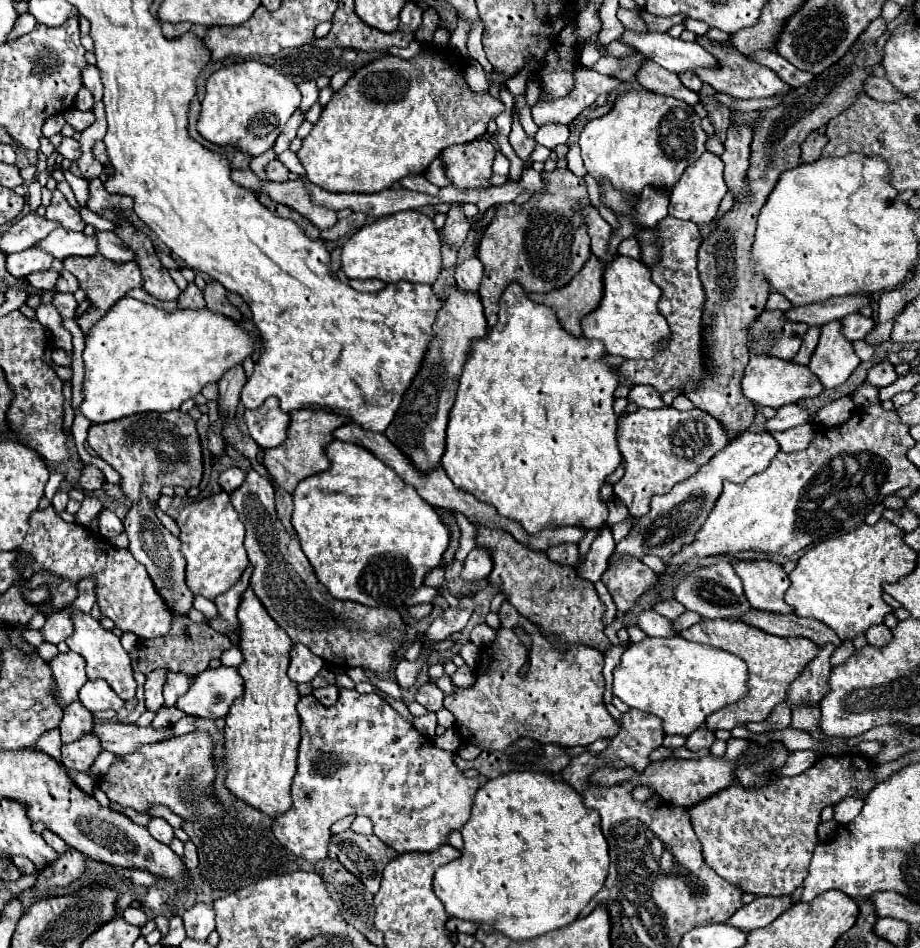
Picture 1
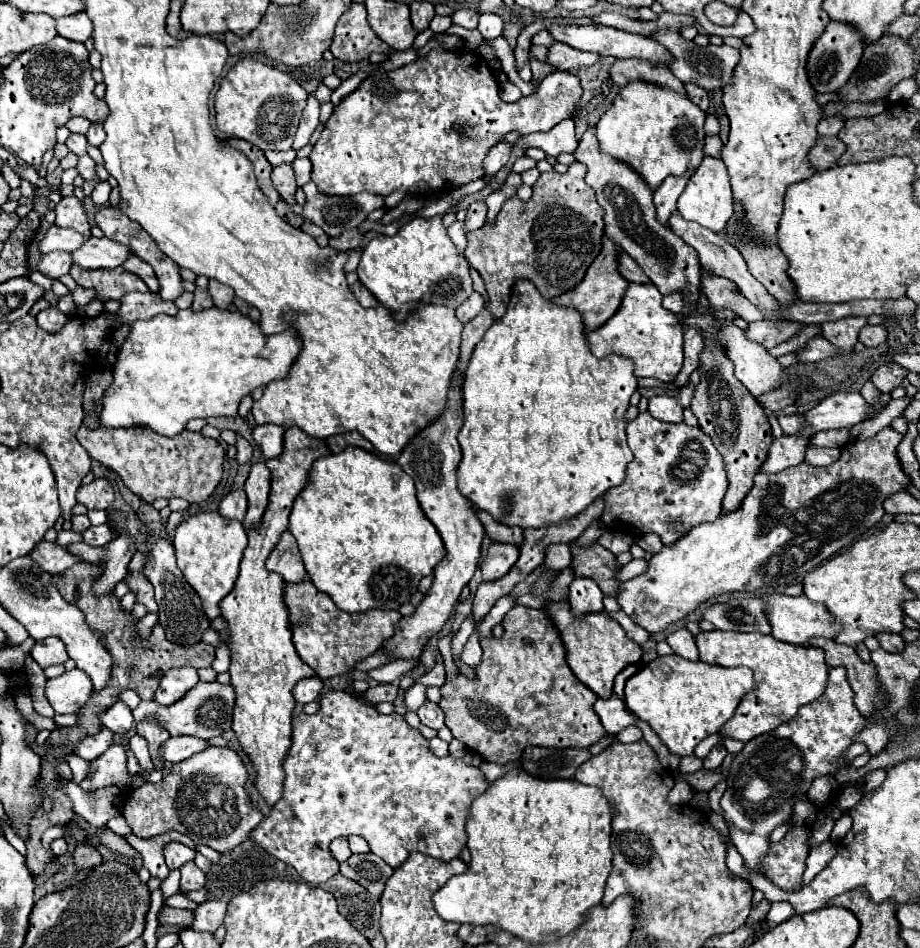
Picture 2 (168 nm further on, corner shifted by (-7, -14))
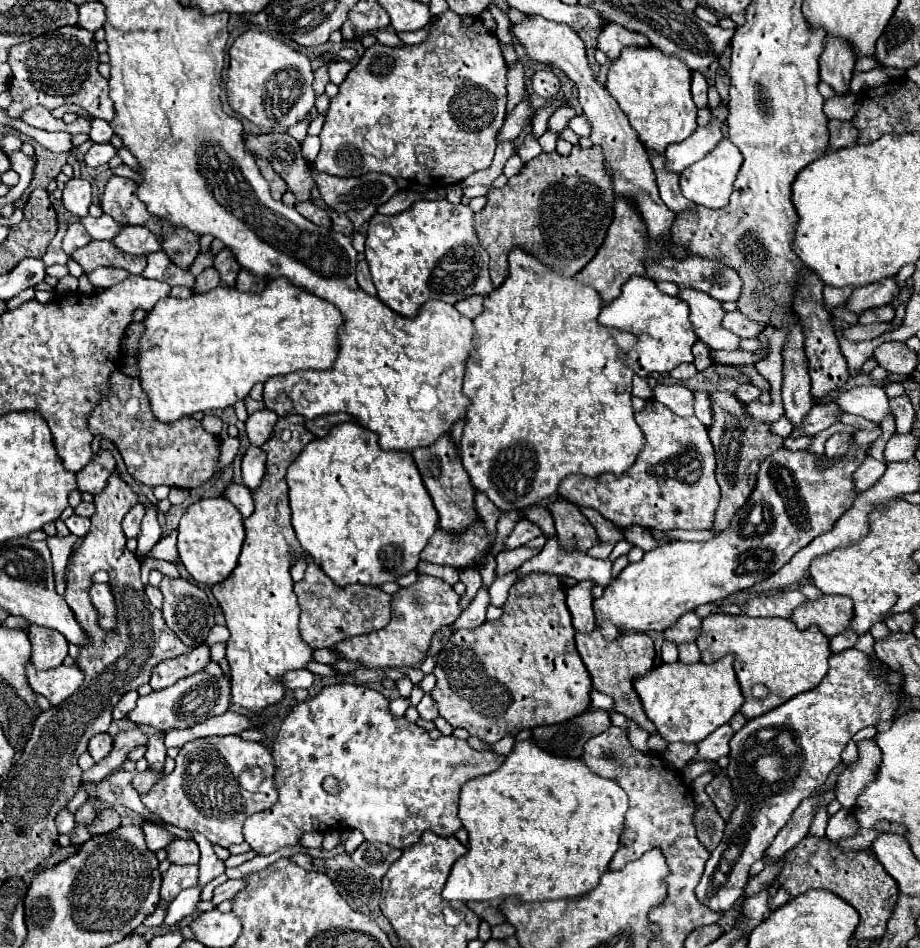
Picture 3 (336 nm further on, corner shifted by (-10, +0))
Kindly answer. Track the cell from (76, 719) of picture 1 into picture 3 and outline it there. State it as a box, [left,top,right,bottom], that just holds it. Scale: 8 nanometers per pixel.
[89,733,113,761]

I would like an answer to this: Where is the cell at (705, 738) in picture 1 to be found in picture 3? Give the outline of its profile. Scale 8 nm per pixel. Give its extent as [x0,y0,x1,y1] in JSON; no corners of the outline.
[695,725,733,761]

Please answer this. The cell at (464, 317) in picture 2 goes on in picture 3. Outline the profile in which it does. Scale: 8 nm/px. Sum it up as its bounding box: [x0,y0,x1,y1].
[455,295,485,319]

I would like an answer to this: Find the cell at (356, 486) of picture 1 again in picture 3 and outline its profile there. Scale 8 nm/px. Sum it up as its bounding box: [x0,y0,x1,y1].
[287,425,439,587]

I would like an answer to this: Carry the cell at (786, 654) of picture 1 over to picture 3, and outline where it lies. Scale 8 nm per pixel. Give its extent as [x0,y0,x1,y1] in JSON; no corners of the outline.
[697,613,829,719]

